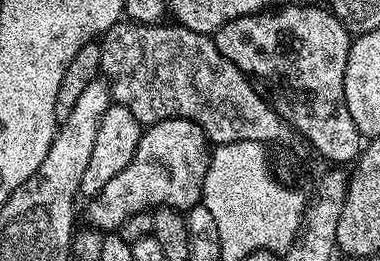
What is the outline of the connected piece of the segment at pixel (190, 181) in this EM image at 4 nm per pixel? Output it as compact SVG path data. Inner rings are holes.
M174 117L148 125L129 167L125 167L117 179L112 179L109 187L86 202L86 224L100 231L118 231L129 215L154 211L159 206L180 211L192 209L203 200L205 171L210 162L209 142L197 123Z

